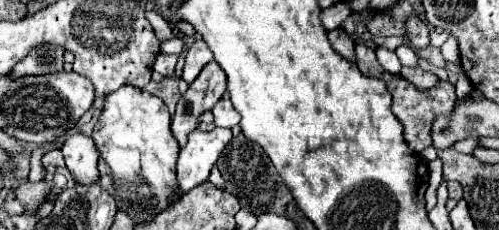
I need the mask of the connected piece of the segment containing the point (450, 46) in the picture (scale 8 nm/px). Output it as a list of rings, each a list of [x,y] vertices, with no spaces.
[[[449,35],[447,41],[441,46],[440,51],[447,62],[460,62],[458,43],[453,35]]]

